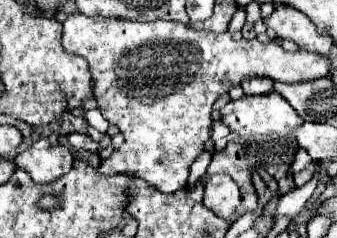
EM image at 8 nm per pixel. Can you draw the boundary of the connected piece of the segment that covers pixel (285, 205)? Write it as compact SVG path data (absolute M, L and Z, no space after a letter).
M316 170L316 174L310 178L310 182L304 184L302 188L294 188L288 194L280 196L278 208L276 208L276 212L272 216L278 218L278 216L286 216L288 214L288 216L294 218L304 208L304 204L310 200L310 196L312 196L312 192L314 192L314 188L318 184L318 174L320 174L320 170Z

